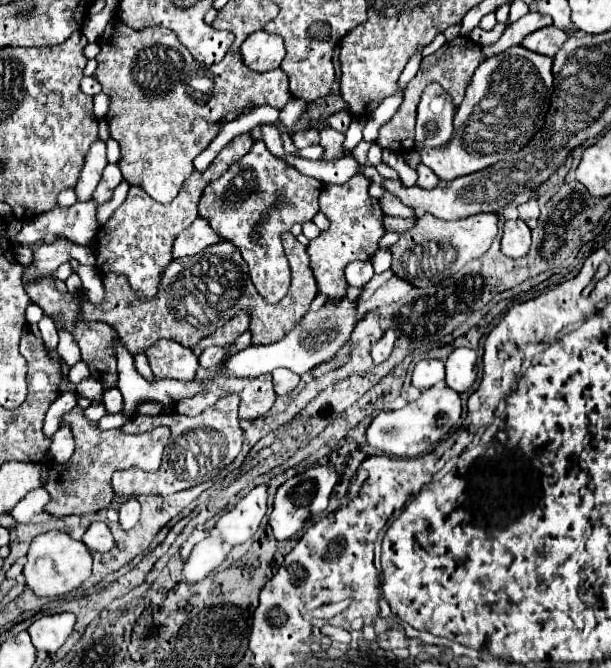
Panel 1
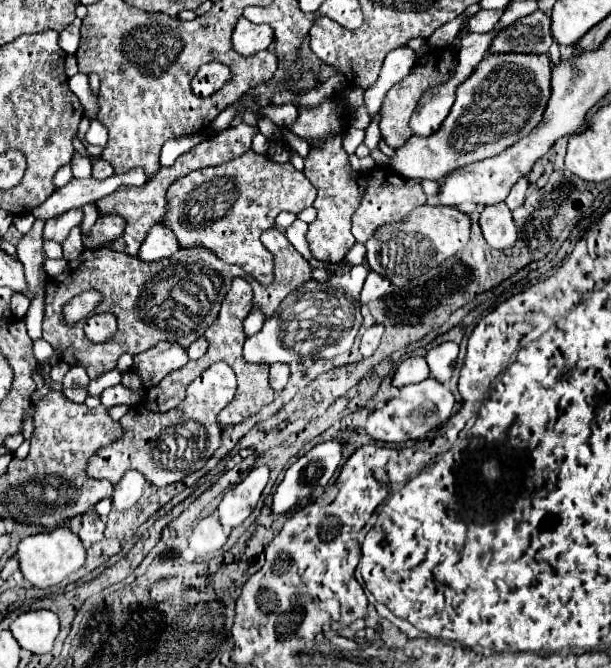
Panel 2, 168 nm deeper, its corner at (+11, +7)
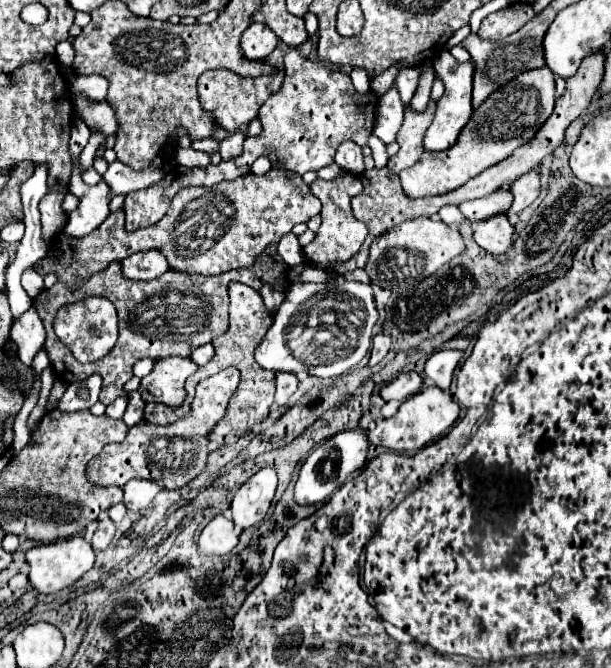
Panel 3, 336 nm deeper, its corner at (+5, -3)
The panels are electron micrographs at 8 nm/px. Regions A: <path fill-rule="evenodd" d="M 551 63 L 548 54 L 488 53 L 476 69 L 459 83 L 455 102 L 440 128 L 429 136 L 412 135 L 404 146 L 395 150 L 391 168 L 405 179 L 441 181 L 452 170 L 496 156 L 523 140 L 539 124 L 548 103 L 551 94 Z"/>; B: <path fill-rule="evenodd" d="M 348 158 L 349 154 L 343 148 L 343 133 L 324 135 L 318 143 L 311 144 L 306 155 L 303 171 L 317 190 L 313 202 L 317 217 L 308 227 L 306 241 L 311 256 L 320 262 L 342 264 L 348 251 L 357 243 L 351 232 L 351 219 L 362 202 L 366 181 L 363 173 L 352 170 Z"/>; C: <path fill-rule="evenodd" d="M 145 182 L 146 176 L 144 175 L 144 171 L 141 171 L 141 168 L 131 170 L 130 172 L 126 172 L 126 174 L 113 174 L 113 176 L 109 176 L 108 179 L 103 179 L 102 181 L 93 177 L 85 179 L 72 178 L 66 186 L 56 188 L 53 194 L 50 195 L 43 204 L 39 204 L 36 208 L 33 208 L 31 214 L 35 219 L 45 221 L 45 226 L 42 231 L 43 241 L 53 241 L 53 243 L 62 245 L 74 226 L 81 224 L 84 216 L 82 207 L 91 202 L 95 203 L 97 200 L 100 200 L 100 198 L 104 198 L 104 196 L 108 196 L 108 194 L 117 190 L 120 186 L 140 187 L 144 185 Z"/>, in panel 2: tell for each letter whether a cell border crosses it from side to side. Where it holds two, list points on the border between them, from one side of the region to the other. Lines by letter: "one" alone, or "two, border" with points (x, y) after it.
A: one
B: one
C: two, border (80, 209), (65, 211), (45, 221)

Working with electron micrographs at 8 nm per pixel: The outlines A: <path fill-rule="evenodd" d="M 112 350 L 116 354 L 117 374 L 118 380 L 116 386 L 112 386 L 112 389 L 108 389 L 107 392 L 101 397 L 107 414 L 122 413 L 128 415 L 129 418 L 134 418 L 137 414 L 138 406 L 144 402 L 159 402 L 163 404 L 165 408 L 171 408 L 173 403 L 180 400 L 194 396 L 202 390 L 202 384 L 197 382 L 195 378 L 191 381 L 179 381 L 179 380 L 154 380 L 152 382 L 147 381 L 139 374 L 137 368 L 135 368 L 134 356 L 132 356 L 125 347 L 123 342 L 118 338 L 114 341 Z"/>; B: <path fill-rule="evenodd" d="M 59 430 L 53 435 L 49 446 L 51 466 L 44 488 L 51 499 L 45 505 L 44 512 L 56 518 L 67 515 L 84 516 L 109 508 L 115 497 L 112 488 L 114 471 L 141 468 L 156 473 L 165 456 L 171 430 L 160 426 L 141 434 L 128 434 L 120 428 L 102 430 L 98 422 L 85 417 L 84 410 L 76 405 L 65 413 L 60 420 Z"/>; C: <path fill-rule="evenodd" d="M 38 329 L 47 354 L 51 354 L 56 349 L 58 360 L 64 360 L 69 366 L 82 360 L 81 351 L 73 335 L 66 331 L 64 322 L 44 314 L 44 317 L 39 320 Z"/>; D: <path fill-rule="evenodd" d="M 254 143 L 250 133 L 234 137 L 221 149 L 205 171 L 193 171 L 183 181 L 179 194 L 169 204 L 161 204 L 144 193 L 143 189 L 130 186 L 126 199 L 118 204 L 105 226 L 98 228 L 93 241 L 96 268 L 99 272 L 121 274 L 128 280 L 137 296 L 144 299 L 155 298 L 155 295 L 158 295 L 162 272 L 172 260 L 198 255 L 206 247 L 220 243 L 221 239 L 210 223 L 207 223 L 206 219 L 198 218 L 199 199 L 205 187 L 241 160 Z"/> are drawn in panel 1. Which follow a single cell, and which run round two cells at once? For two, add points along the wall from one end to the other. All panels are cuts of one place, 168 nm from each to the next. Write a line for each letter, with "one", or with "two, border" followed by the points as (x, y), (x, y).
A: two, border (116, 386), (122, 395), (123, 411)
B: two, border (60, 426), (65, 425), (70, 430), (74, 449), (71, 456), (63, 464), (51, 463)
C: two, border (53, 318), (52, 321), (58, 336), (56, 348)
D: two, border (197, 217), (174, 238), (170, 250), (172, 259)

